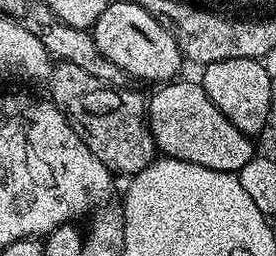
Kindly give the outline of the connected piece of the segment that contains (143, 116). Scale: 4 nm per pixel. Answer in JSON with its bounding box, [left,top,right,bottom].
[50,60,157,175]

